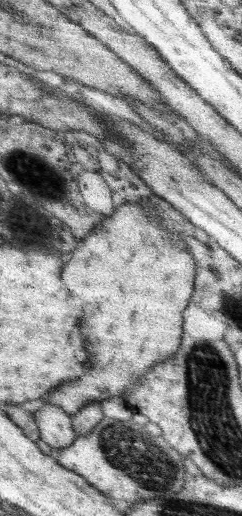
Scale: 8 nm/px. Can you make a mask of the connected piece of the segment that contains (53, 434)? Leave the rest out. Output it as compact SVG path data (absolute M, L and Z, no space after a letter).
M47 402L41 408L36 420L42 431L42 439L52 447L54 454L61 448L72 446L79 436L75 430L74 417L53 402Z

